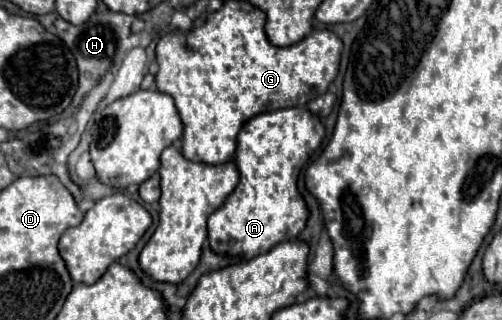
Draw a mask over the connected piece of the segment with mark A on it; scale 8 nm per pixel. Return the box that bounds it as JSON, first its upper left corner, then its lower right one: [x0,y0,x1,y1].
[208,108,324,260]

